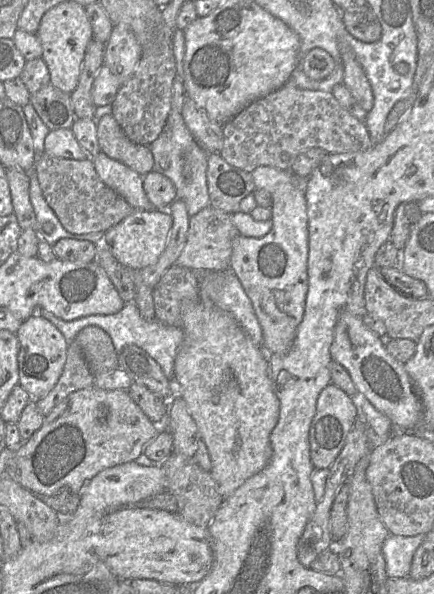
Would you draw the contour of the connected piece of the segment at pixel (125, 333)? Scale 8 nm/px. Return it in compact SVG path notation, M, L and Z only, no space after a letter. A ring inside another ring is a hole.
M135 298L132 301L124 302L123 308L115 314L89 315L72 321L60 319L46 310L39 311L38 314L53 323L68 343L74 341L78 333L85 327L98 326L109 334L116 352L128 344L139 346L158 362L165 376L175 385L175 359L183 341L184 332L181 327L165 325L157 319L151 321L144 319L140 314Z

